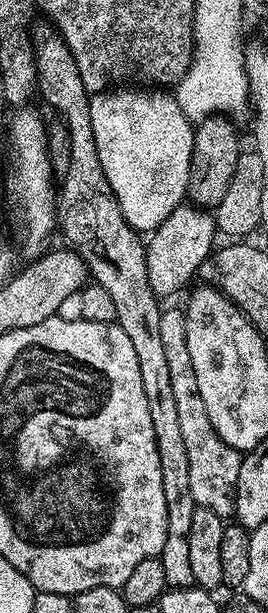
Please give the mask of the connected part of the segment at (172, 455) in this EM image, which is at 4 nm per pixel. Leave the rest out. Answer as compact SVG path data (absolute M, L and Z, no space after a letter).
M38 28L33 33L33 41L36 49L37 93L56 109L53 111L57 115L64 118L70 134L70 168L58 184L58 232L64 235L63 243L71 251L77 252L88 265L91 279L110 293L116 323L126 330L126 338L130 338L130 343L134 345L146 402L149 403L150 423L154 426L158 463L162 466L162 495L166 497L166 542L162 542L158 559L166 573L168 588L191 588L194 569L190 566L190 525L198 506L194 502L194 494L190 494L190 462L186 459L186 446L182 443L174 390L170 386L170 370L166 366L166 353L162 347L162 304L150 290L150 278L146 278L146 244L141 233L126 222L110 190L110 182L106 174L102 174L102 162L98 162L90 119L90 94L85 90L72 51L59 33L50 28Z

